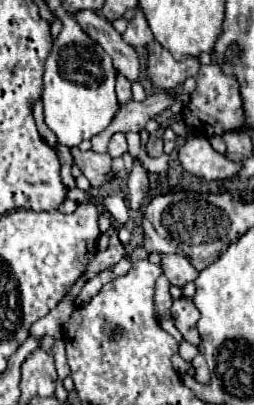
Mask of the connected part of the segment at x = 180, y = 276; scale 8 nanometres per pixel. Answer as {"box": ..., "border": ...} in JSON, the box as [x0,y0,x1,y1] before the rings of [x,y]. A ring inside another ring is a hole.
{"box":[160,254,198,288],"border":[[[160,254],[160,268],[164,276],[170,280],[170,284],[180,288],[190,280],[196,280],[198,276],[196,268],[180,254]]]}

